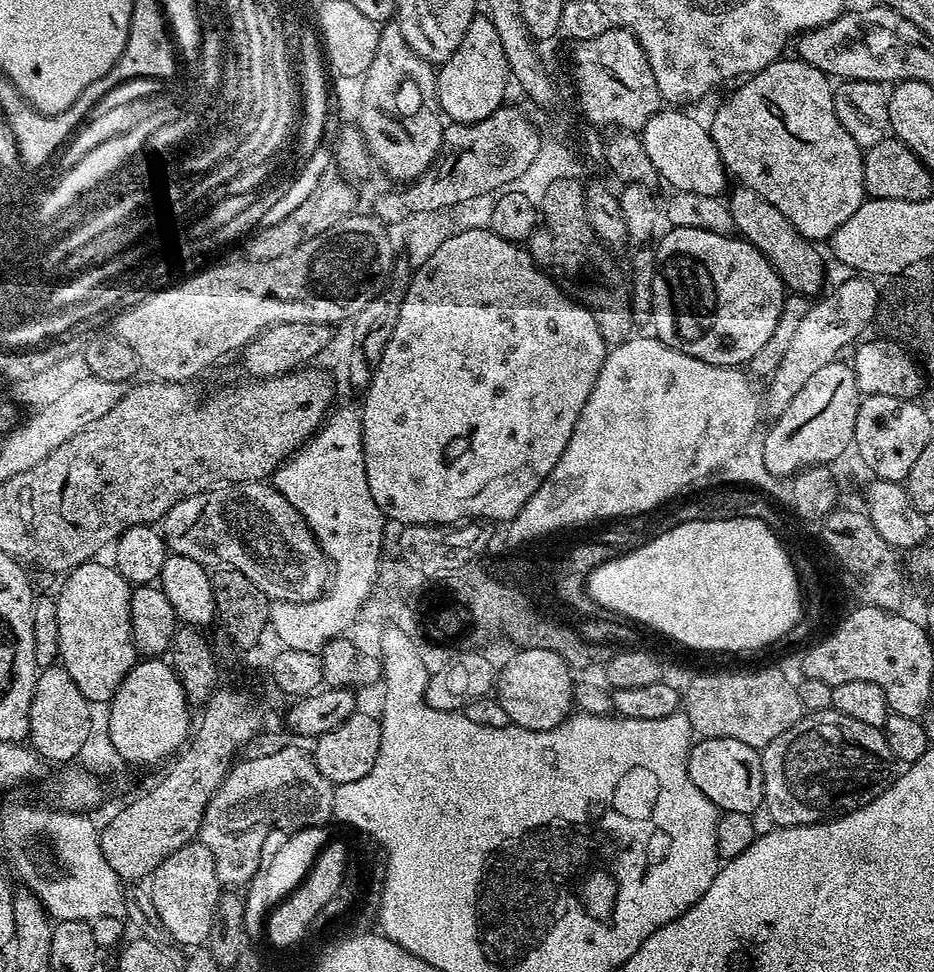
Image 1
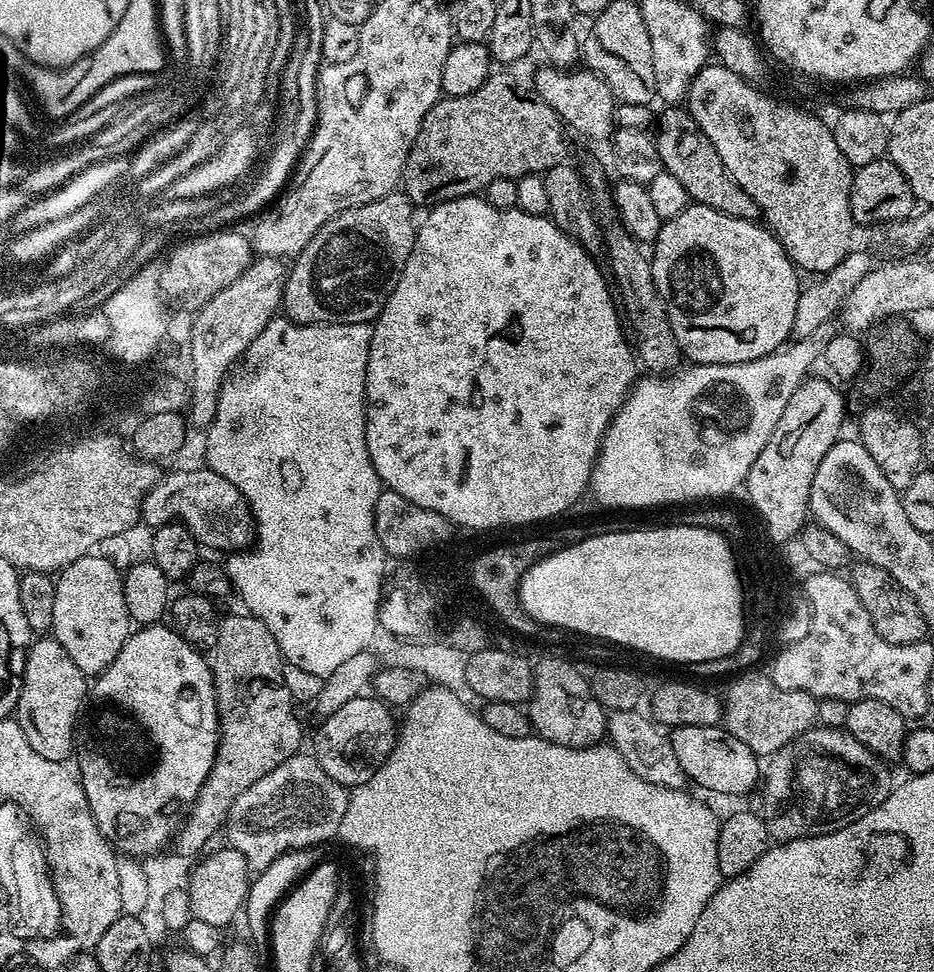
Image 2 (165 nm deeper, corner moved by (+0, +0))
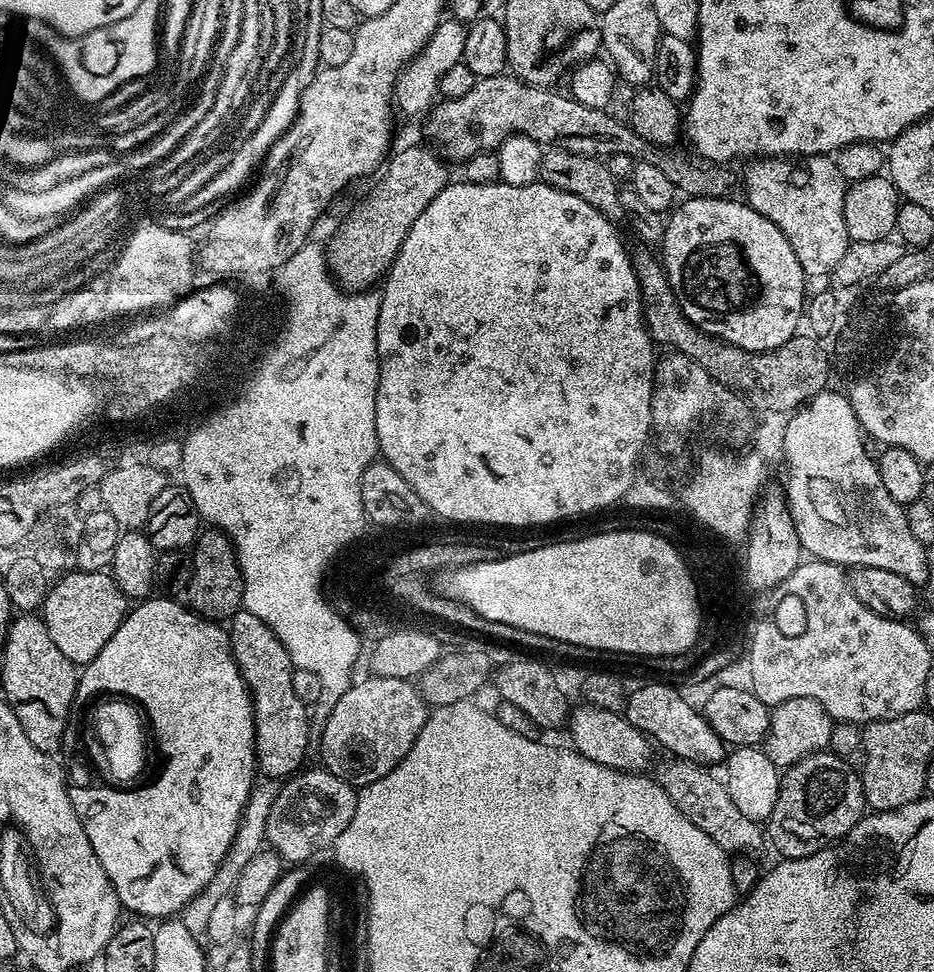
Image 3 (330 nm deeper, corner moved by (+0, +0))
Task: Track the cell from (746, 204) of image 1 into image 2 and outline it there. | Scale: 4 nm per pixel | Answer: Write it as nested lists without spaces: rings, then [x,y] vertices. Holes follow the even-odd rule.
[[[668,106],[663,110],[665,112],[661,116],[659,114],[656,132],[654,131],[654,141],[663,171],[674,174],[674,178],[682,182],[689,201],[705,204],[743,220],[759,221],[760,207],[756,205],[754,198],[750,198],[750,194],[746,194],[746,190],[742,190],[742,186],[738,186],[738,182],[734,182],[730,170],[722,166],[722,158],[718,158],[718,150],[714,150],[710,138],[702,134],[700,127],[686,114],[685,109]]]

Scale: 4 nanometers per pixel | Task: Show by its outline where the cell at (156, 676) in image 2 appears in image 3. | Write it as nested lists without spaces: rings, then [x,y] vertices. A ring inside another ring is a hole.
[[[145,598],[135,605],[125,615],[124,621],[114,630],[110,642],[98,650],[98,654],[93,660],[83,665],[76,681],[77,701],[91,701],[102,694],[111,694],[113,697],[129,696],[132,700],[137,700],[144,707],[144,712],[148,715],[150,731],[158,739],[169,761],[166,762],[166,770],[162,770],[156,777],[153,784],[148,784],[145,788],[121,787],[105,788],[103,786],[88,786],[92,788],[69,787],[70,802],[86,830],[86,838],[90,838],[90,846],[94,846],[94,854],[98,854],[98,862],[102,862],[102,870],[106,870],[106,878],[116,891],[116,897],[120,900],[121,909],[137,912],[137,917],[156,916],[155,918],[172,918],[177,915],[184,905],[191,902],[195,896],[211,882],[219,864],[227,856],[231,844],[235,841],[235,834],[239,829],[240,820],[243,818],[244,807],[250,798],[253,785],[258,780],[258,761],[256,758],[256,723],[252,713],[252,693],[249,692],[246,682],[240,673],[240,667],[236,664],[236,659],[232,653],[232,642],[227,631],[224,632],[219,623],[215,620],[208,620],[204,616],[199,616],[191,608],[185,606],[176,598],[158,598],[162,600],[152,600]]]

